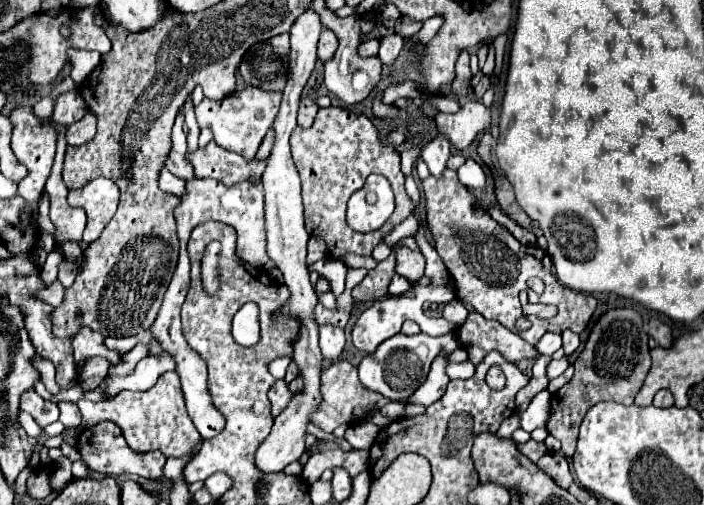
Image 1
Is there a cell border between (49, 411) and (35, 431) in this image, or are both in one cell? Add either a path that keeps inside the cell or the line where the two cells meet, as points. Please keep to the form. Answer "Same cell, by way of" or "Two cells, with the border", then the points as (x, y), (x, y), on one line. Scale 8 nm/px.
Two cells, with the border (20, 410), (23, 410), (25, 413), (28, 413), (29, 415), (32, 415), (34, 421), (42, 429), (44, 429)

